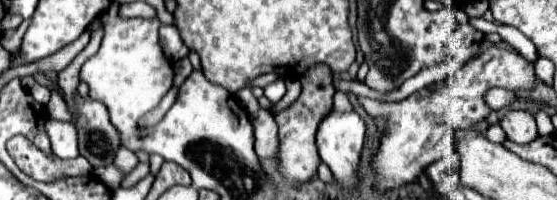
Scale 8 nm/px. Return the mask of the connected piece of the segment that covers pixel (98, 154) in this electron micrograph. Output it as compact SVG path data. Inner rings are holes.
M100 24L100 28L94 30L94 34L92 34L92 44L86 46L86 48L58 74L58 86L60 86L62 92L64 92L64 102L66 102L68 110L70 110L70 114L72 114L72 122L74 122L76 132L78 132L78 148L80 148L80 154L82 154L92 166L108 166L108 164L112 164L112 160L114 160L118 148L122 146L120 134L118 134L118 130L112 126L112 122L110 122L110 118L108 118L106 106L104 106L102 102L98 102L98 100L80 96L78 90L76 90L78 84L80 84L80 76L78 76L78 74L80 74L82 62L88 60L88 58L94 54L94 44L98 44L98 40L102 40L102 36L104 36L104 26Z

